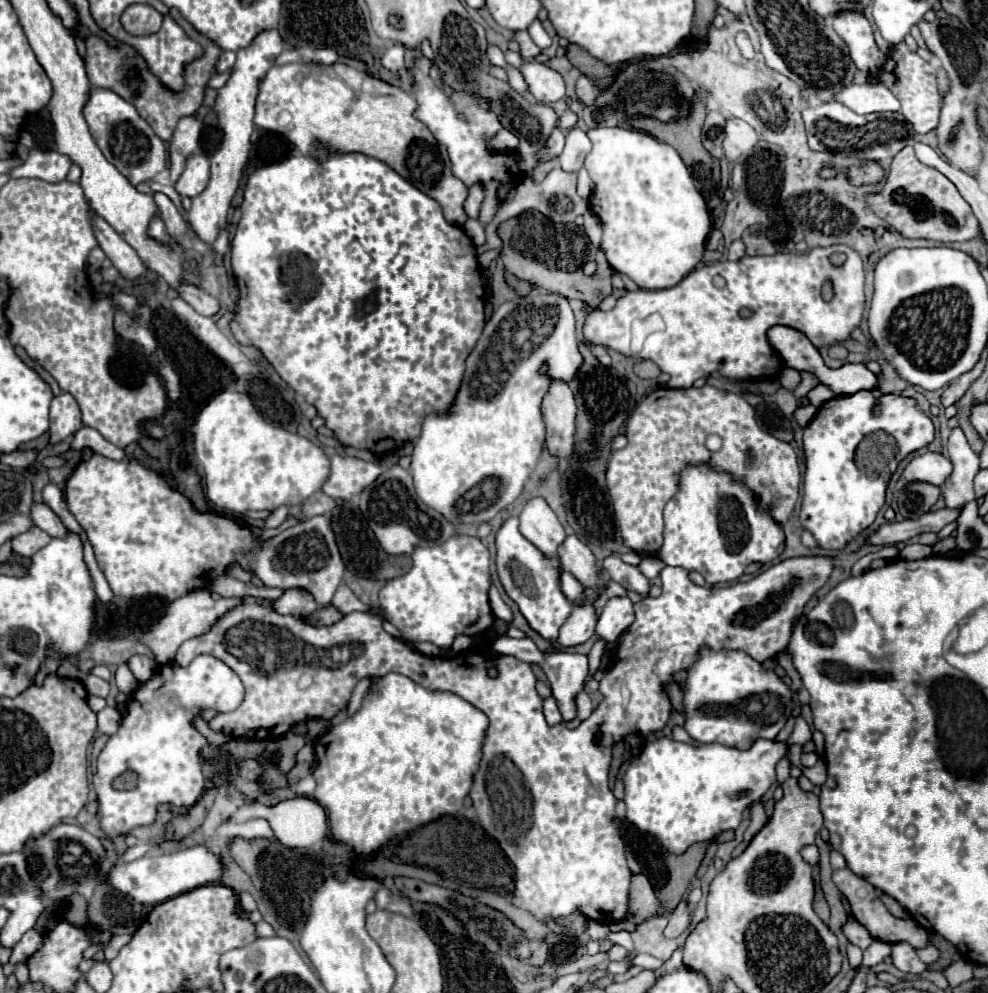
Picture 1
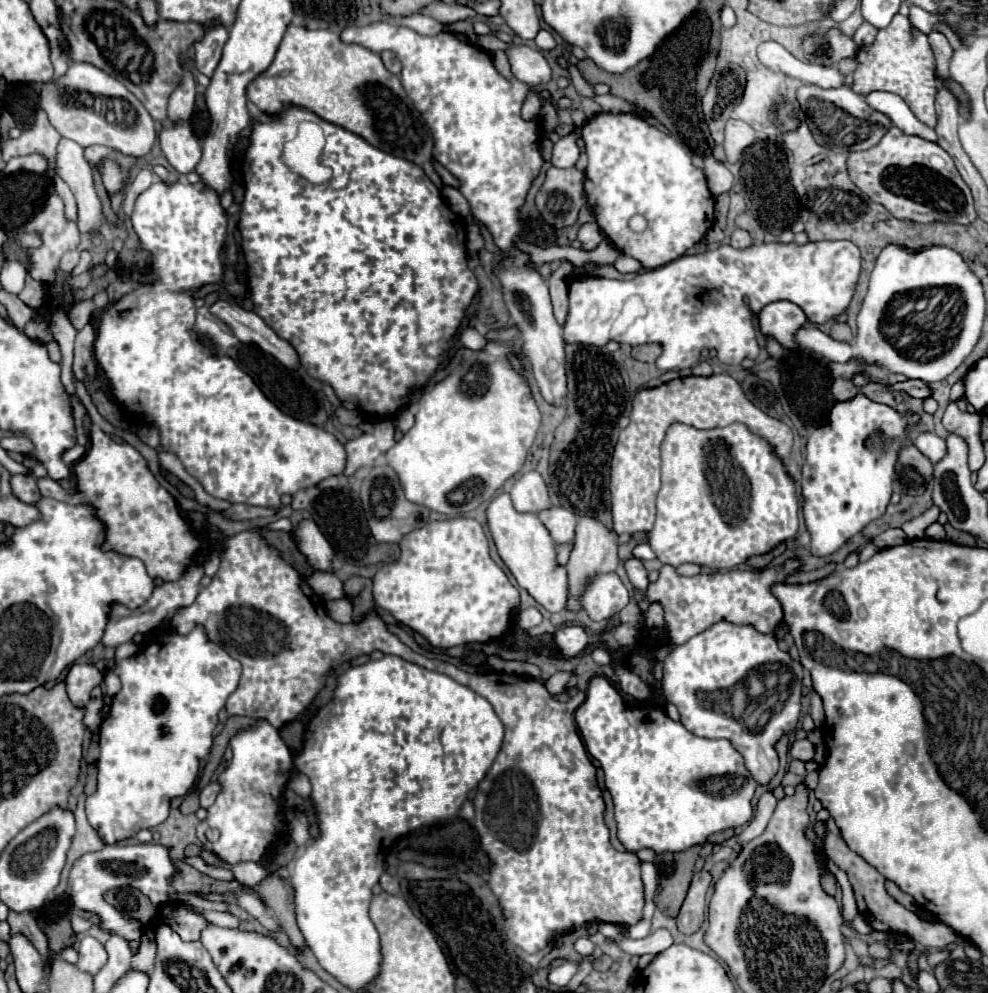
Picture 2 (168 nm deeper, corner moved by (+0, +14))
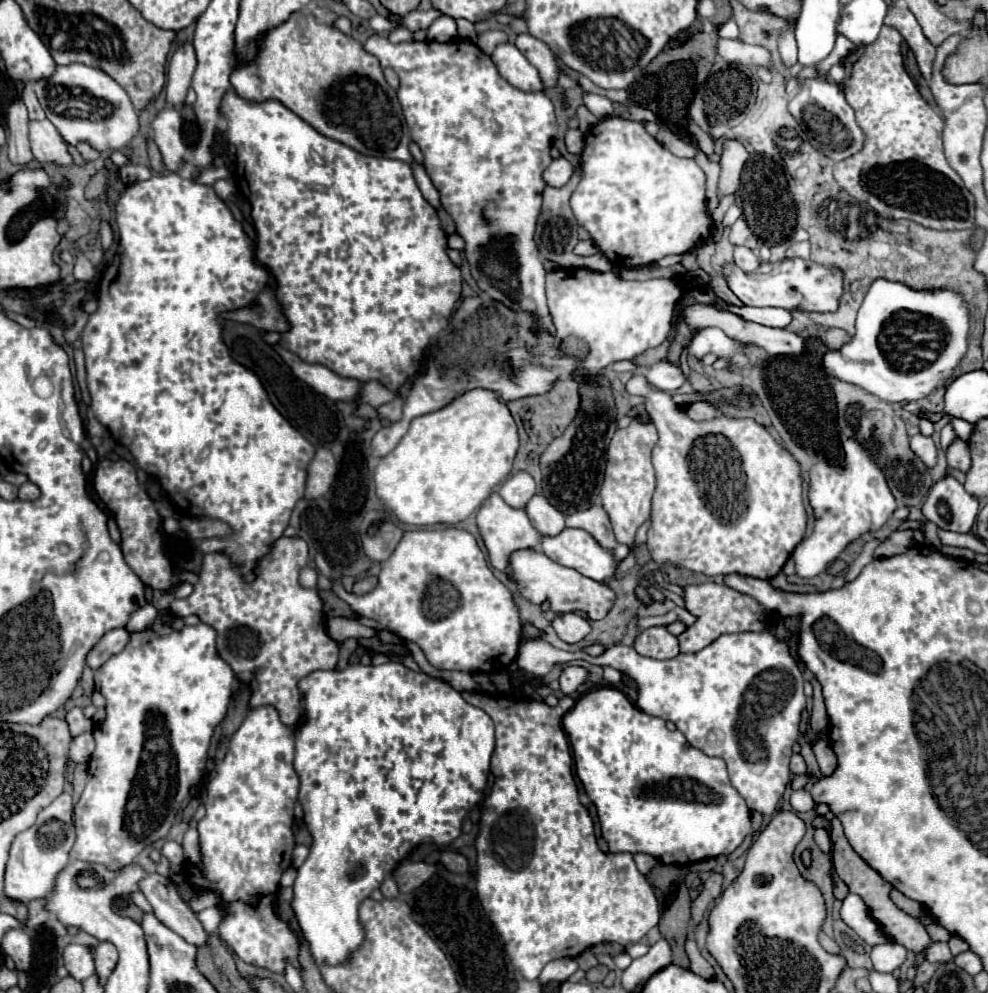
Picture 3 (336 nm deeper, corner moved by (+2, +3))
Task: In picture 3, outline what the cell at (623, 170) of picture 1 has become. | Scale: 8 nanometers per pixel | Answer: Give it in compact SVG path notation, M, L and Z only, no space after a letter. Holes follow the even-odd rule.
M623 117L599 121L585 137L581 173L571 209L615 267L651 265L665 255L687 253L711 235L703 169L693 159L673 155L637 121Z

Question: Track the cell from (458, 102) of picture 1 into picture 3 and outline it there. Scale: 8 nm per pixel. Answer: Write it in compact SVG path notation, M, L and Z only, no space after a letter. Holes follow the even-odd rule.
M373 35L367 39L367 43L363 45L371 55L375 55L381 63L381 67L391 67L395 69L395 73L399 75L401 87L399 87L399 103L405 115L405 121L409 123L409 131L413 141L421 147L423 151L423 167L429 175L429 179L433 181L435 189L439 191L441 197L441 207L451 215L453 223L455 223L455 231L457 235L465 241L465 259L467 265L471 269L471 277L475 279L475 283L479 285L481 291L485 291L489 297L493 297L495 301L505 303L511 309L529 309L531 313L535 313L541 321L541 325L545 329L549 329L551 333L553 323L549 319L549 309L547 309L547 301L545 301L545 269L543 263L539 259L539 251L535 247L533 241L533 233L535 233L535 221L539 215L539 207L541 207L541 193L545 189L545 181L541 177L541 173L545 171L545 167L553 161L551 159L551 143L553 137L557 133L557 119L555 119L555 107L551 103L551 99L545 95L545 91L521 91L513 85L509 85L497 71L495 63L491 61L491 57L487 53L483 53L475 43L471 41L449 41L449 43L437 43L437 41L409 41L409 43L397 43L393 45L387 37L381 35Z

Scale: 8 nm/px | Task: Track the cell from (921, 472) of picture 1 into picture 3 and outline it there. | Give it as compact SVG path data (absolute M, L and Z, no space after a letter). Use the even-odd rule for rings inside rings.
M921 433L913 435L911 437L911 449L915 451L915 455L927 465L927 467L933 467L937 463L937 447L933 443L931 437L925 437Z

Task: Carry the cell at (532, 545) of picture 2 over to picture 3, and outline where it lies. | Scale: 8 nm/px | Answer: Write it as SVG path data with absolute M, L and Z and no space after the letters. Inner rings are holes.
M499 493L489 495L489 499L477 511L477 527L479 527L479 533L481 533L483 543L487 547L491 565L495 569L499 569L499 571L505 571L505 573L509 573L507 561L509 561L509 555L513 551L517 551L517 549L533 549L533 547L539 547L539 543L541 543L541 533L529 523L529 517L527 517L525 509L509 507L499 497Z

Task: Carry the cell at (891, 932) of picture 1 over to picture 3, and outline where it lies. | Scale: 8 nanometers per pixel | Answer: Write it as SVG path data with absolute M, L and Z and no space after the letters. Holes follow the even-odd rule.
M829 811L827 813L827 819L831 819L831 841L833 841L833 867L835 867L835 873L849 885L851 893L857 893L869 907L871 911L871 917L883 927L883 931L899 945L903 945L905 949L913 951L913 953L919 953L919 951L927 951L927 961L935 961L935 963L945 963L945 961L951 961L953 955L949 951L949 945L947 943L935 943L929 939L925 927L911 915L907 915L905 911L901 911L891 899L889 899L889 891L893 889L893 885L889 881L885 881L877 871L873 871L873 867L869 867L855 851L853 847L849 845L849 841L845 839L845 833L843 833L843 827L841 827L841 821Z

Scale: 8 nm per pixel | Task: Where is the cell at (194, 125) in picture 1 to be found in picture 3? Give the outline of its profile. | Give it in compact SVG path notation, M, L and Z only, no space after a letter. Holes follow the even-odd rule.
M183 43L175 49L169 71L167 71L167 103L169 105L183 105L187 89L191 85L191 77L195 71L197 59L191 43Z

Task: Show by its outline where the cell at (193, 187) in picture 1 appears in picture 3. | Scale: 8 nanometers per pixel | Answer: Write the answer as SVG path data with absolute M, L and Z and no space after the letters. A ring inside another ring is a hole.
M165 107L161 109L153 123L153 141L157 143L165 167L169 171L177 171L183 163L183 157L187 153L187 147L181 139L181 113L175 107Z

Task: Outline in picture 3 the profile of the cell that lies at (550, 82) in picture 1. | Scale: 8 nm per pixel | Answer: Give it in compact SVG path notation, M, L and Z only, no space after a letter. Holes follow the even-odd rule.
M501 43L491 55L503 79L521 91L543 91L537 69L525 59L525 55L513 43Z

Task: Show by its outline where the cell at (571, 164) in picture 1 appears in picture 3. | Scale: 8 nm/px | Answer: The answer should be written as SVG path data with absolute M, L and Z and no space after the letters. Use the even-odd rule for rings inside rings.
M559 157L543 171L543 179L551 187L563 187L569 181L571 173L573 173L573 165L565 157Z

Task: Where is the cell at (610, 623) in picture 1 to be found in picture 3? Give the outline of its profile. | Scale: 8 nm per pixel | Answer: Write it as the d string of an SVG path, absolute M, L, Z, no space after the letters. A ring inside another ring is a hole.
M539 549L513 551L513 555L509 557L509 569L511 569L511 579L515 581L519 593L525 599L529 599L535 605L549 601L549 605L555 613L579 611L595 621L595 619L603 619L609 613L609 609L613 607L615 593L605 583L597 583L589 577L583 577L575 569L567 569L567 567L551 561Z

